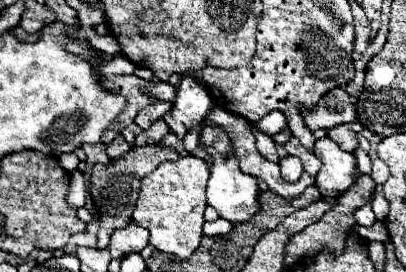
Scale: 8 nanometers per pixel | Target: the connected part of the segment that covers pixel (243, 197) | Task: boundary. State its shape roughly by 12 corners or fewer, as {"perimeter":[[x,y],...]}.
{"perimeter":[[221,125],[199,131],[213,161],[207,203],[235,225],[261,209]]}

